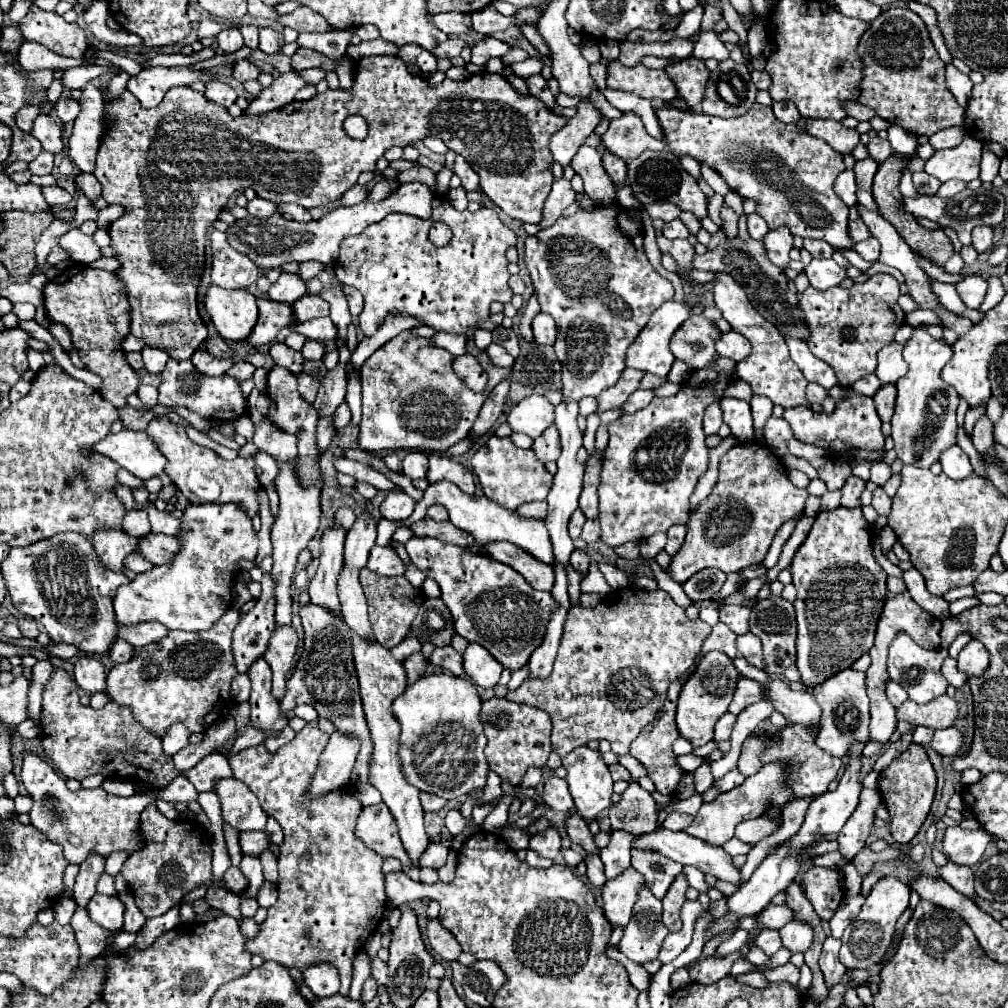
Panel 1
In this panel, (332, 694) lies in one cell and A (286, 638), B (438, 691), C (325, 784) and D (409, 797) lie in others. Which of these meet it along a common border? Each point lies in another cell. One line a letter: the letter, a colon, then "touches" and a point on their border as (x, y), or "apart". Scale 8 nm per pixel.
A: touches (288, 678)
B: apart
C: touches (358, 751)
D: touches (362, 706)

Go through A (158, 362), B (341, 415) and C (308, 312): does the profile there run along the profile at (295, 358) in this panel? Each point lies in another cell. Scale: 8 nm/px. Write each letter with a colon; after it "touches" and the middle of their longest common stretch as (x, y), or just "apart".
A: apart
B: apart
C: apart

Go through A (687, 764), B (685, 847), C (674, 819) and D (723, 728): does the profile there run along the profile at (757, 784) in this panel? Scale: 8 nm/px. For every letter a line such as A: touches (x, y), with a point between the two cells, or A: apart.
A: apart
B: touches (702, 840)
C: touches (688, 825)
D: apart

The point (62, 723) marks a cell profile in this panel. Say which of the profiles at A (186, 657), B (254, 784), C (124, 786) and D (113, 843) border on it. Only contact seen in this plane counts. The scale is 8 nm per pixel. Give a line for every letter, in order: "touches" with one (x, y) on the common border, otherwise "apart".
A: touches (135, 718)
B: touches (228, 765)
C: touches (120, 777)
D: touches (182, 776)

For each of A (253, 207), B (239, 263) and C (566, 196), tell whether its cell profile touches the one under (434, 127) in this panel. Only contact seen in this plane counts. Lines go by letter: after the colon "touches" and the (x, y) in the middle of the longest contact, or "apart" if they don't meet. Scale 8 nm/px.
A: touches (266, 199)
B: touches (208, 235)
C: touches (543, 207)

